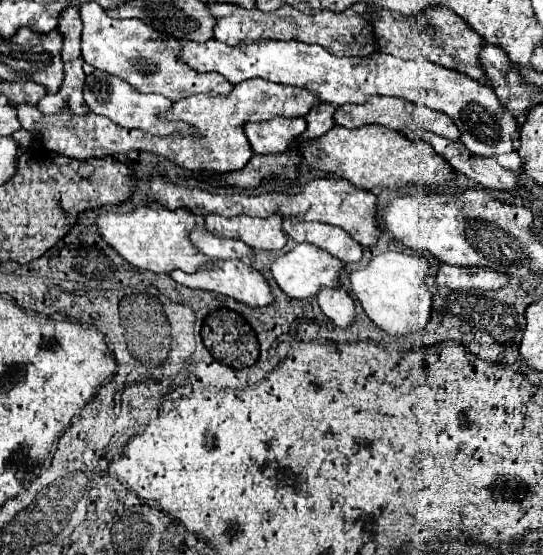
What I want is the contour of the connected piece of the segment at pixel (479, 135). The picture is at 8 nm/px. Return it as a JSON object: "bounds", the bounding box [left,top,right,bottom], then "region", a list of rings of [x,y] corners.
{"bounds":[179,40,517,158],"region":[[[185,40],[179,58],[197,72],[219,72],[231,84],[239,84],[251,78],[263,78],[275,84],[315,90],[319,98],[333,106],[363,104],[371,96],[395,96],[411,100],[419,106],[449,114],[455,126],[463,132],[463,144],[471,154],[479,158],[491,158],[513,152],[517,120],[501,102],[497,104],[495,92],[487,86],[479,86],[465,74],[431,64],[425,58],[401,60],[381,52],[373,54],[371,58],[339,58],[329,54],[319,44],[305,44],[297,40],[267,40],[251,46],[227,46],[217,40],[207,40],[203,44]]]}

